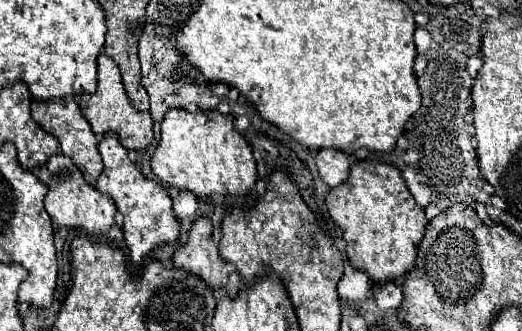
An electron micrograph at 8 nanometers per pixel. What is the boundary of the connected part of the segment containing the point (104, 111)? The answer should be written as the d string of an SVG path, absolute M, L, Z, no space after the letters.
M108 54L98 56L98 88L96 88L96 92L94 94L84 92L76 100L78 100L86 120L90 122L90 126L92 126L92 130L94 130L94 134L98 138L102 138L106 132L116 132L120 142L128 150L144 150L152 142L152 118L150 118L150 112L134 110L134 106L130 104L130 98L128 98L128 94L124 90L120 70L118 70L116 62Z

